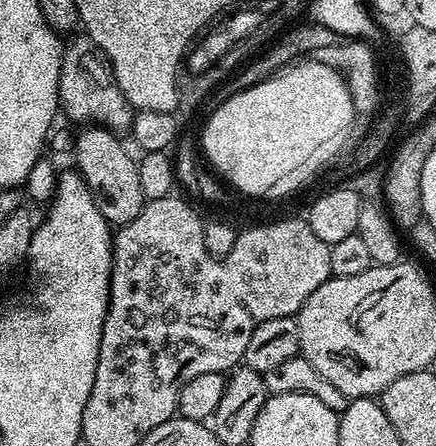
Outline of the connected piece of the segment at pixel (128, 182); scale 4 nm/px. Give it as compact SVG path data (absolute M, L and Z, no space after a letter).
M88 125L75 138L74 169L85 180L101 216L118 228L132 222L141 212L144 196L141 192L141 176L138 161L118 142L116 135L101 126Z

